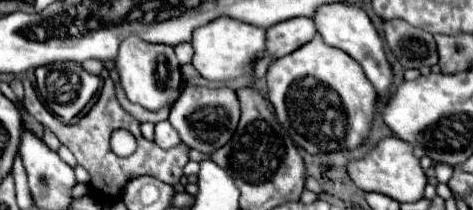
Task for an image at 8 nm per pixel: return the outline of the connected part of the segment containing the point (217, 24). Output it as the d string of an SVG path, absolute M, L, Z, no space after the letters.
M215 18L215 22L193 32L191 46L195 50L191 64L197 72L209 82L225 82L241 74L253 74L253 60L265 50L265 30L247 22L235 22L233 18Z

